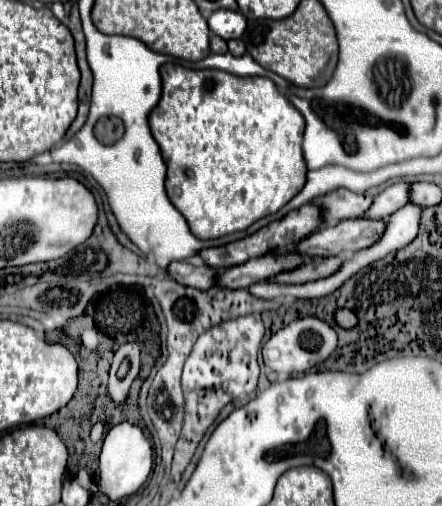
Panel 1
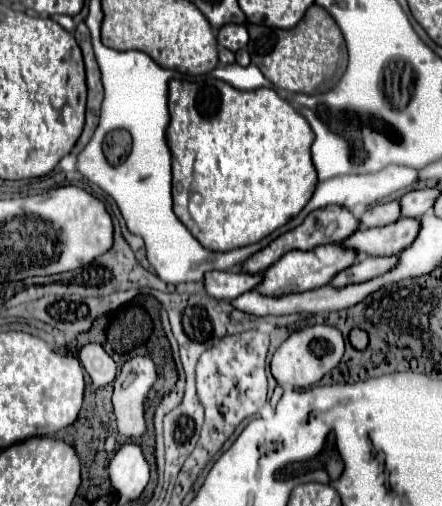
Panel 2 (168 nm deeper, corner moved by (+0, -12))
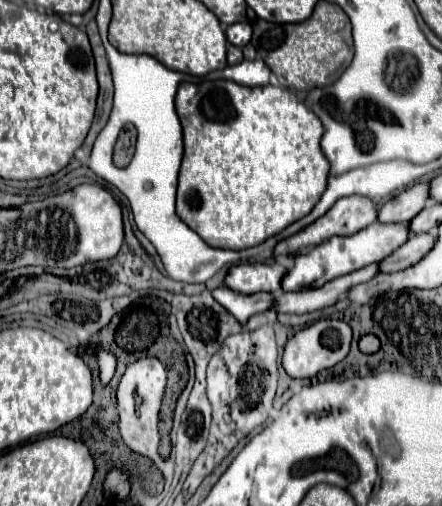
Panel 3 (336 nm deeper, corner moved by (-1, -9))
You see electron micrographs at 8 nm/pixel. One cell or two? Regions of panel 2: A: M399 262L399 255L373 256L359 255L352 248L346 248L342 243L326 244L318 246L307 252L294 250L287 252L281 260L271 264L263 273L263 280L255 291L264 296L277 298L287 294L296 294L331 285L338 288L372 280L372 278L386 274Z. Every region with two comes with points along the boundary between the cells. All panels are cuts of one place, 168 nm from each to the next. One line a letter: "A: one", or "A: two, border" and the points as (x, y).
A: two, border (360, 256), (353, 264), (340, 271), (330, 281), (331, 284)

